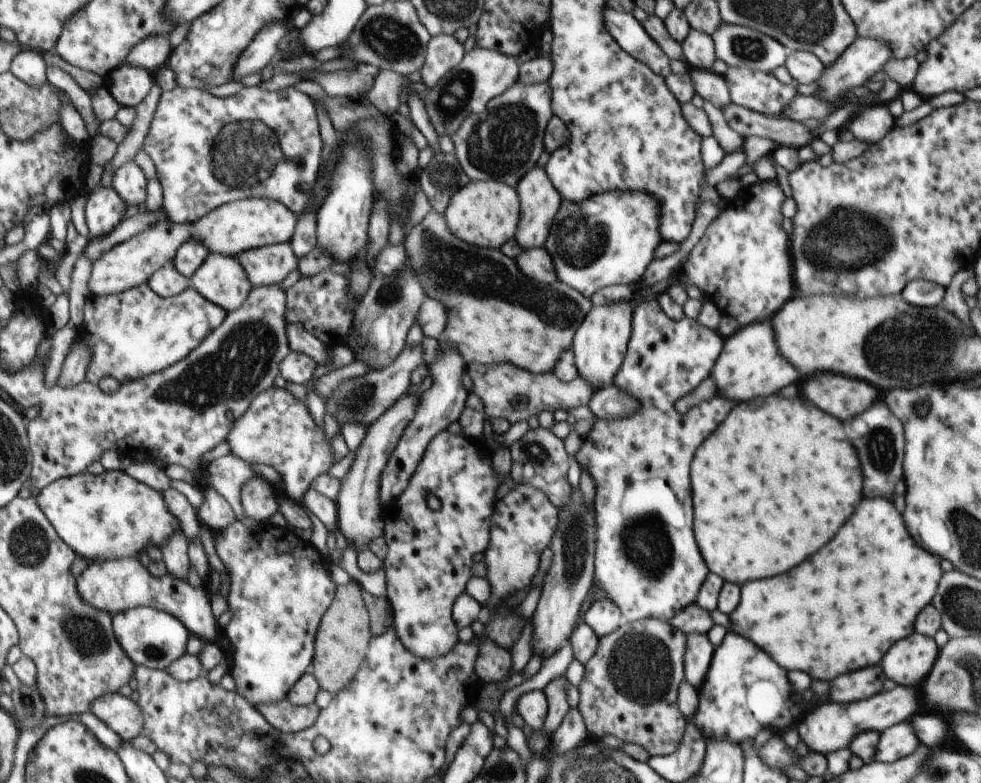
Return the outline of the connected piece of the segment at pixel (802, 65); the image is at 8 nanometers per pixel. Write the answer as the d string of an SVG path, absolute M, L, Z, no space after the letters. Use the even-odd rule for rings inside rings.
M791 51L785 67L794 80L802 84L818 82L826 69L825 64L810 51Z

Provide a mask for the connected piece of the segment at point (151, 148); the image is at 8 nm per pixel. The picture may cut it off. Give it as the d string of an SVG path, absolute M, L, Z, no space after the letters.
M182 85L176 90L165 91L144 150L156 164L157 176L164 185L164 208L170 220L193 224L225 204L247 198L277 200L303 215L321 178L324 140L315 102L293 86L274 92L258 85L245 86L228 98L218 98L208 90Z

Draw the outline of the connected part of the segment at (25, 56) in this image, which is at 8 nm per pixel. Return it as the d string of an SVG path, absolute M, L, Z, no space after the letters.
M24 49L12 65L12 72L30 86L48 84L48 65L41 51Z

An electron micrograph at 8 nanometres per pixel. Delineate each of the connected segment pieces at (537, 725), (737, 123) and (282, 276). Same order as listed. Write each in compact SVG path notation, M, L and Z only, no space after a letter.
M533 690L522 694L516 702L516 710L524 724L532 730L541 730L548 720L549 697L545 691Z
M734 103L721 109L728 126L744 139L749 136L760 136L772 140L779 146L800 149L810 146L817 137L813 130L804 126L802 122L783 116L766 116Z
M293 242L249 250L238 260L248 270L255 286L280 286L294 270L298 270L300 262Z

